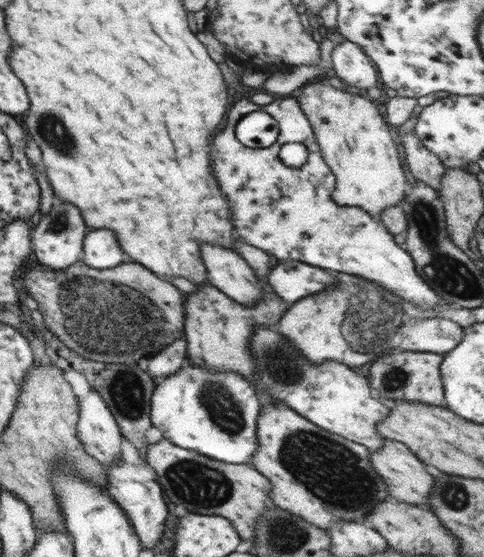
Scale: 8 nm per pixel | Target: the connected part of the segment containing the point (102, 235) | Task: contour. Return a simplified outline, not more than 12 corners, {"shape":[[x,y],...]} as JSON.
{"shape":[[91,229],[83,240],[85,265],[111,269],[124,262],[112,230]]}

